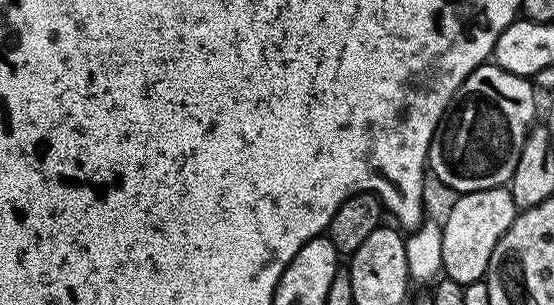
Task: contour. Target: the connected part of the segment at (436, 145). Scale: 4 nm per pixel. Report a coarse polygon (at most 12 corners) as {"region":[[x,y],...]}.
{"region":[[529,77],[461,82],[428,168],[456,194],[507,185],[537,123]]}

